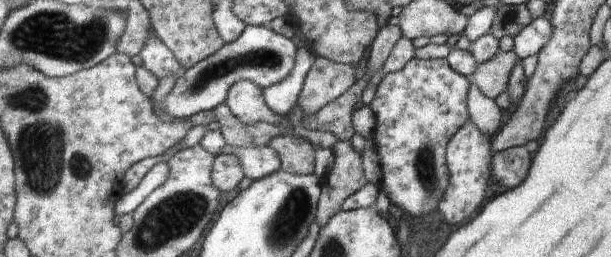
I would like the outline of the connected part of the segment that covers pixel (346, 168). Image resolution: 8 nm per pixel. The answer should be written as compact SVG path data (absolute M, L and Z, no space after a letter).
M335 145L334 167L332 172L322 181L322 195L319 197L319 212L316 216L318 226L329 224L332 216L341 211L342 202L366 185L362 172L360 156L352 146Z

